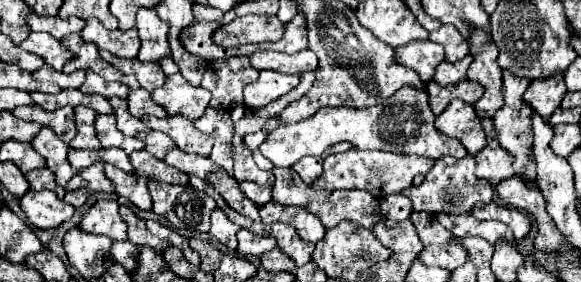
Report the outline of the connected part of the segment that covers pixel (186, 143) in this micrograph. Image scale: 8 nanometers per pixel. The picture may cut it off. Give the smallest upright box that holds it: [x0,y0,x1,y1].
[142,115,214,157]

